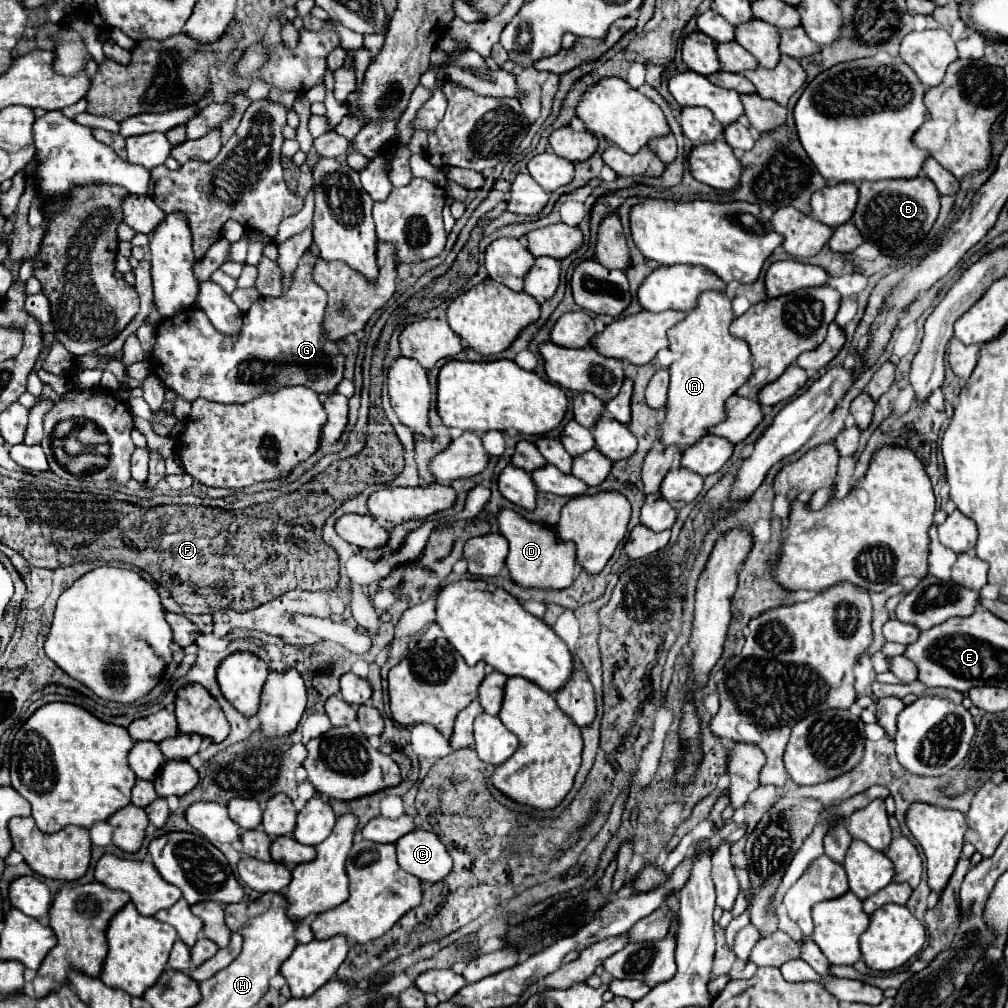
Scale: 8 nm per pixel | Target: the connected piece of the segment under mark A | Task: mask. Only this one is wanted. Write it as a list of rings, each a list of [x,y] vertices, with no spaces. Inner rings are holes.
[[[704,292],[698,308],[686,312],[686,318],[670,330],[670,350],[674,364],[670,366],[670,390],[666,402],[666,418],[660,424],[662,448],[676,446],[680,452],[700,442],[708,430],[726,420],[726,400],[750,378],[752,356],[744,340],[730,338],[732,298],[722,292]]]

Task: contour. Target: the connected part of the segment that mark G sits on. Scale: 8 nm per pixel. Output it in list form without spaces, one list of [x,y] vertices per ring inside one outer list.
[[[310,252],[304,254],[298,260],[298,268],[292,274],[286,296],[256,300],[250,312],[244,314],[242,336],[238,336],[238,340],[226,340],[226,336],[214,332],[214,326],[200,308],[184,310],[178,316],[160,322],[156,328],[156,346],[152,352],[152,370],[156,376],[166,388],[178,392],[188,402],[206,398],[222,404],[244,404],[258,398],[262,392],[276,392],[284,386],[306,386],[316,394],[334,394],[336,386],[344,378],[346,358],[334,340],[326,340],[326,332],[322,330],[328,294],[312,280],[314,264],[316,256],[310,256]]]

